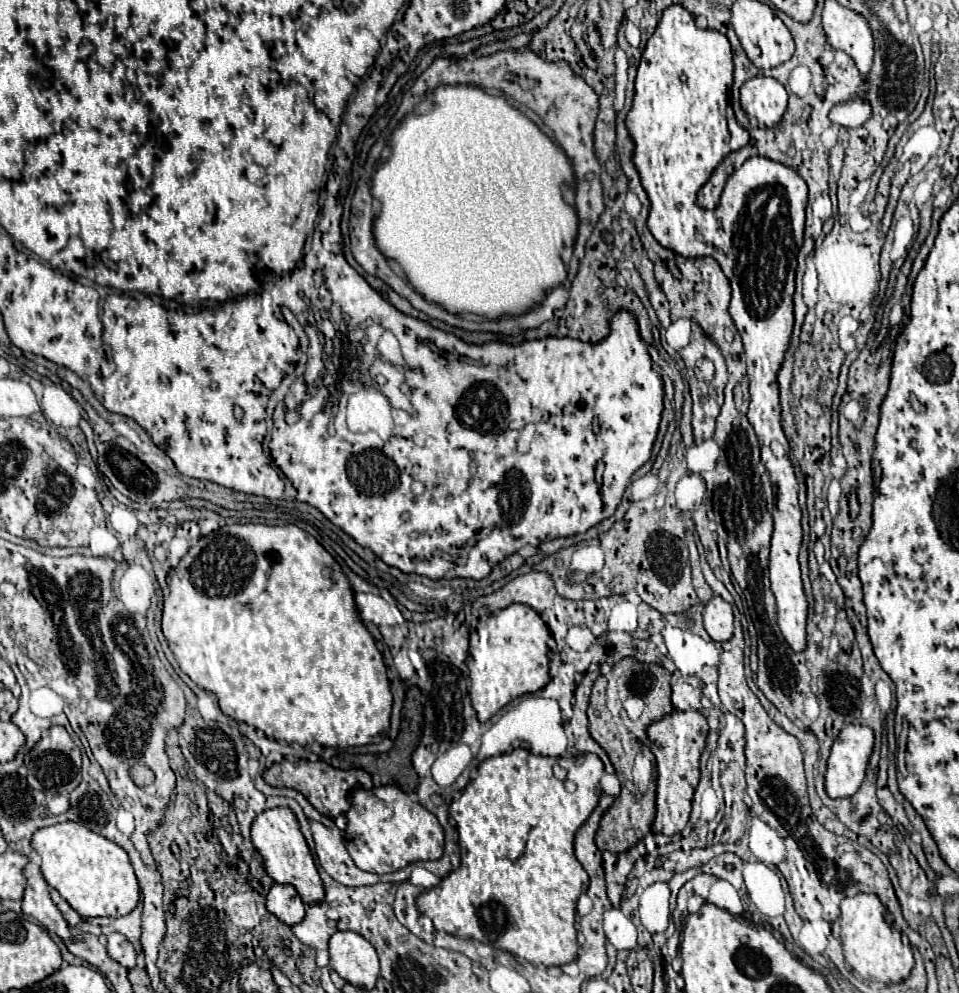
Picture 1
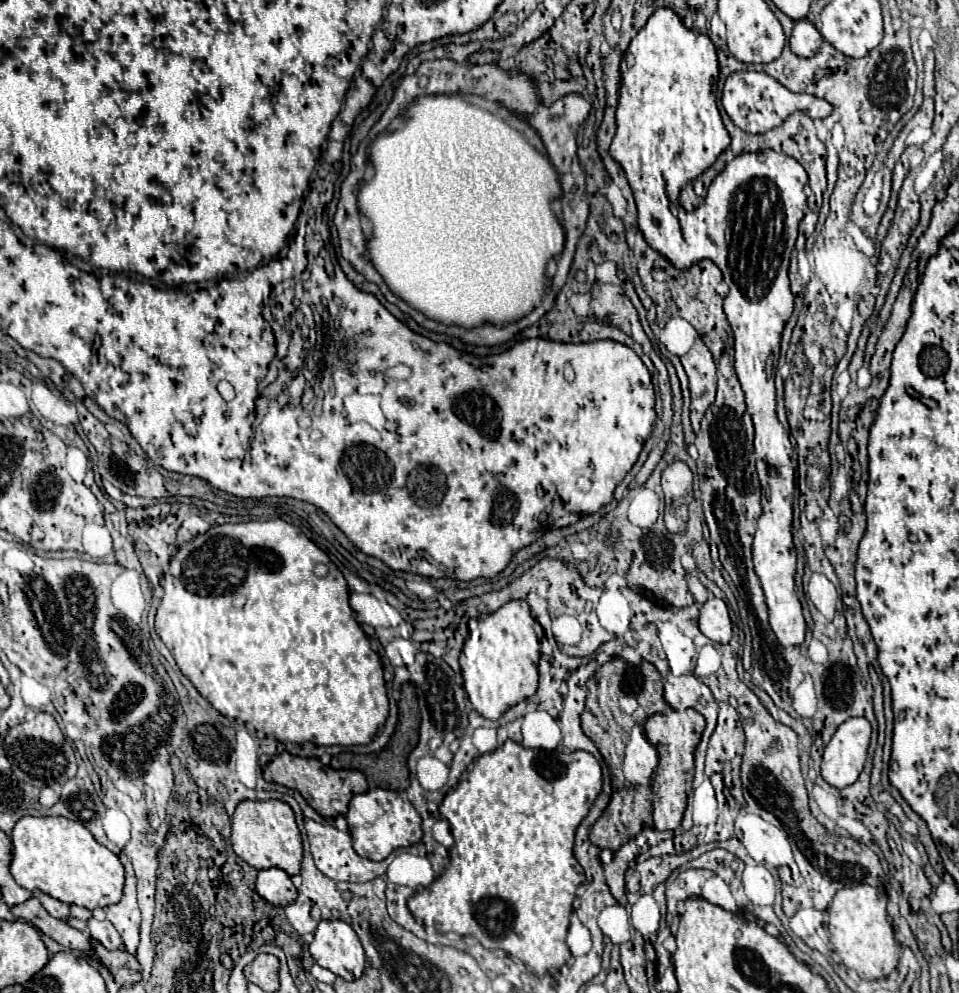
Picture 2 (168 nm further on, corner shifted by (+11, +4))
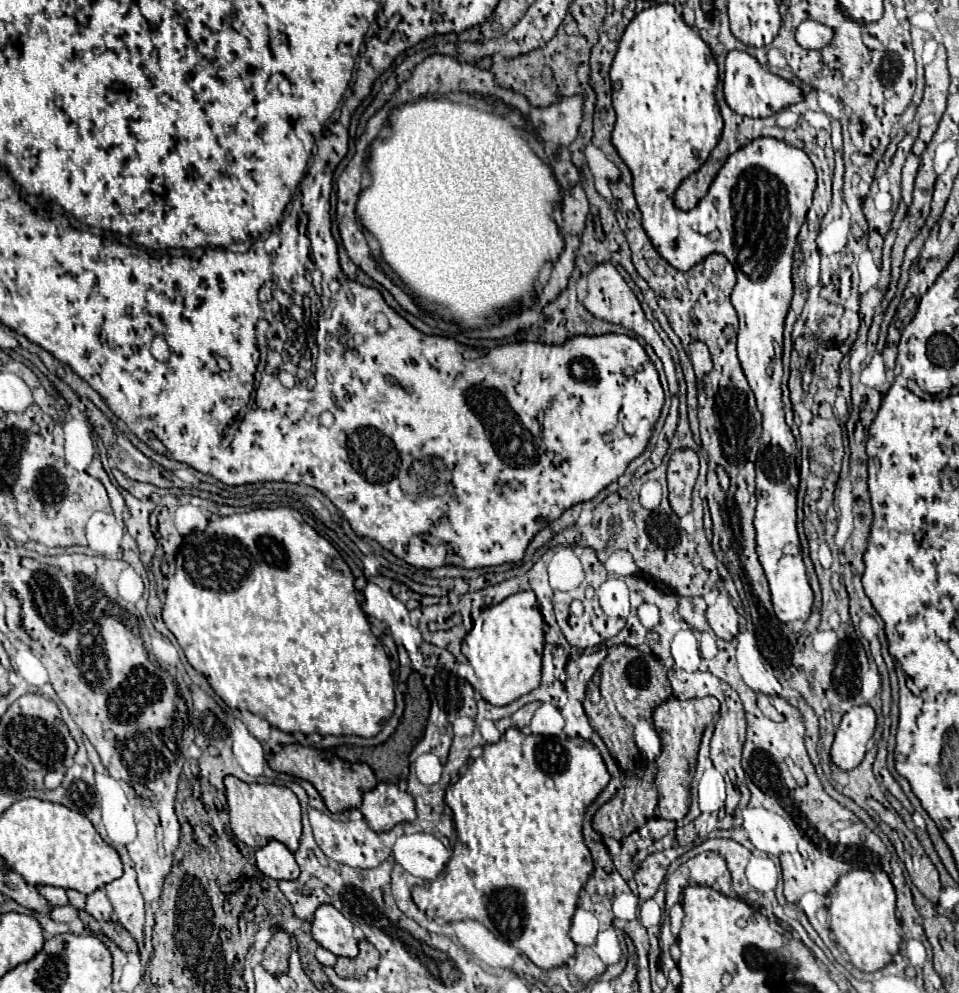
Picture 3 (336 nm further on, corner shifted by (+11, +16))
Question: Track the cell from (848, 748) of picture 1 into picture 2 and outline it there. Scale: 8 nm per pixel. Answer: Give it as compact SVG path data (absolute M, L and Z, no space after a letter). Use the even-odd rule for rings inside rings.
M848 718L838 726L822 756L822 776L836 788L854 784L864 768L870 746L870 722L866 718Z

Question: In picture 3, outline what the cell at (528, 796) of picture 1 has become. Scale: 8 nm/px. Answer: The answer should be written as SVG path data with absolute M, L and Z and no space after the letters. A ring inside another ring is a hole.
M508 728L498 742L484 746L484 754L470 762L466 774L462 774L456 784L450 784L446 788L444 802L450 806L450 810L454 814L454 830L456 830L456 836L458 836L460 842L456 842L456 846L452 850L452 856L450 856L450 862L446 864L442 874L438 874L436 880L426 882L422 888L416 886L412 890L412 898L414 898L416 906L422 912L426 912L428 918L438 916L438 918L444 918L446 922L456 922L456 920L470 918L470 920L482 922L496 938L500 938L504 942L510 942L514 948L522 950L542 970L562 966L576 952L576 944L568 936L570 920L572 920L574 910L576 910L578 892L586 884L586 880L588 880L588 876L590 876L590 872L594 868L592 866L592 856L590 856L590 852L588 852L588 848L584 844L584 838L582 838L582 820L584 820L586 808L604 790L608 780L610 780L610 774L606 770L606 764L604 764L604 760L600 756L598 748L592 742L580 740L580 738L568 738L564 734L560 734L560 736L534 736L534 734L524 736L516 728Z

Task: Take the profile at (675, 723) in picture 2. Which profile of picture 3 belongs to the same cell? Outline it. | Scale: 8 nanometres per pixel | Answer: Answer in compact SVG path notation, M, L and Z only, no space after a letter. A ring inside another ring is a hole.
M670 696L664 704L660 704L654 714L654 726L662 740L662 754L656 758L656 788L658 788L659 817L680 822L690 808L690 784L696 770L696 756L704 728L712 722L720 704L716 698L694 698L694 700L678 700Z

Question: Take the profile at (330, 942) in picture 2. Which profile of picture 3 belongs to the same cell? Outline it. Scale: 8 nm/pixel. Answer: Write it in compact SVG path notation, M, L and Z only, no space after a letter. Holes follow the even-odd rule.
M322 904L312 922L312 938L328 952L344 958L358 956L358 942L352 934L352 922L332 904Z

